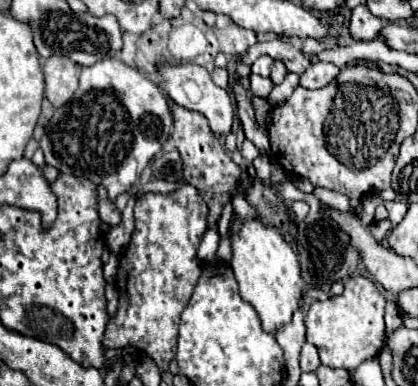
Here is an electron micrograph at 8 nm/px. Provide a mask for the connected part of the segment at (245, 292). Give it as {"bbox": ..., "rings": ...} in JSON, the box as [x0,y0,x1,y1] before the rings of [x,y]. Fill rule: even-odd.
{"bbox":[231,219,305,335],"rings":[[[257,219],[243,223],[241,231],[231,237],[231,243],[233,243],[231,267],[239,283],[239,293],[247,303],[255,307],[255,311],[261,317],[263,329],[275,335],[279,329],[291,323],[293,313],[301,307],[305,283],[299,273],[297,253],[279,231],[263,227]]]}

